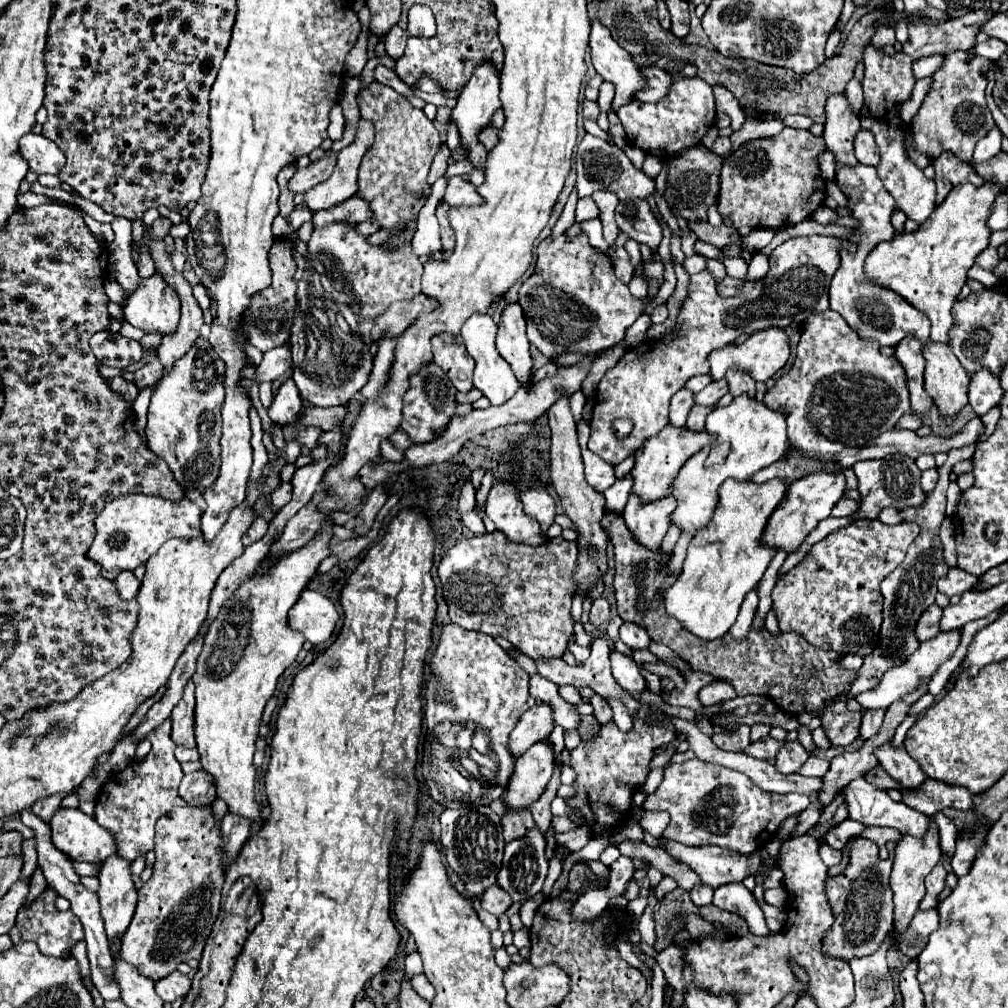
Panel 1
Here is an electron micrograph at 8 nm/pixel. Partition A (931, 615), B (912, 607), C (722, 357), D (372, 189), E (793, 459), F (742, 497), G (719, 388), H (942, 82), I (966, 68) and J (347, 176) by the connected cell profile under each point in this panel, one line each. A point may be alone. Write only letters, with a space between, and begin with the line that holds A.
A
B
C
D
E
F
G
H I
J

